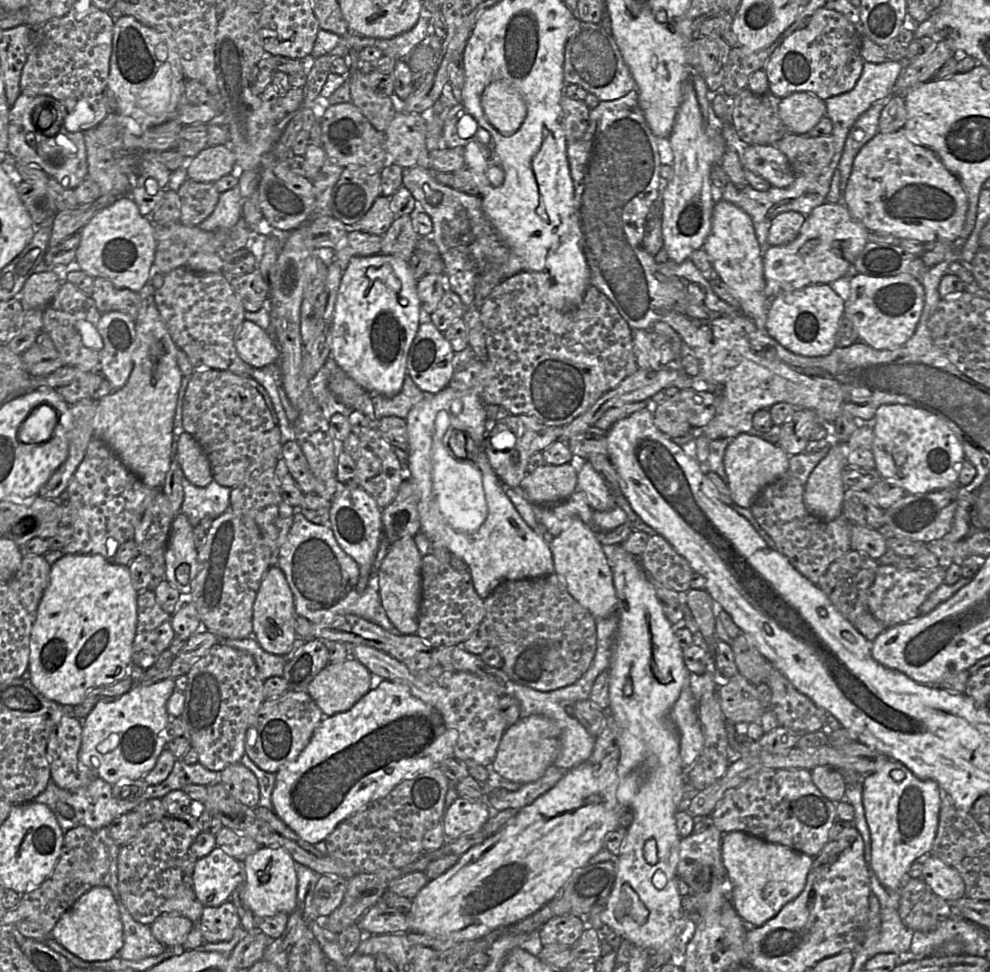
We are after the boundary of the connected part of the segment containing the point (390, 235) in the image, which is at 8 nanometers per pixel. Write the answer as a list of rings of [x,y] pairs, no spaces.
[[[410,215],[396,217],[382,237],[380,253],[409,261],[419,237]]]

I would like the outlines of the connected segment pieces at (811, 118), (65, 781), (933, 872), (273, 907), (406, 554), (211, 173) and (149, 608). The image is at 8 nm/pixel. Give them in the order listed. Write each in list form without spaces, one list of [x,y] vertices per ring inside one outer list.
[[[795,92],[780,100],[779,115],[789,133],[807,135],[826,115],[826,104],[815,94]]]
[[[64,715],[49,735],[50,776],[62,789],[75,790],[98,778],[79,759],[81,741],[82,720],[74,715]]]
[[[936,857],[925,860],[921,877],[935,895],[947,902],[965,897],[965,885],[958,871]]]
[[[282,847],[259,848],[243,862],[245,868],[245,888],[243,901],[254,916],[269,917],[277,913],[290,914],[296,907],[297,873],[295,862]]]
[[[404,537],[390,546],[378,571],[382,604],[391,622],[403,635],[415,635],[419,627],[422,557],[414,537]]]
[[[229,145],[206,147],[193,158],[186,158],[188,179],[197,182],[215,182],[230,174],[236,164]]]
[[[141,589],[137,596],[137,627],[132,664],[147,670],[175,636],[171,616],[157,603],[155,591]]]

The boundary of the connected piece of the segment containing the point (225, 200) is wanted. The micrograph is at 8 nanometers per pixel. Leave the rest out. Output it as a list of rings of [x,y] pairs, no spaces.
[[[238,184],[220,193],[214,211],[198,227],[204,231],[231,229],[241,218],[243,202]]]

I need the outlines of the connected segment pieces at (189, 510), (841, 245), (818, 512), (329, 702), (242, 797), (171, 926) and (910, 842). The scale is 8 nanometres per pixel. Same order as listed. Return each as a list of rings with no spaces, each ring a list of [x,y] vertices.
[[[180,465],[177,474],[184,491],[181,512],[187,516],[193,528],[200,524],[204,517],[215,519],[229,508],[232,488],[222,486],[215,480],[205,487],[197,487],[189,482]]]
[[[825,202],[815,207],[793,241],[764,250],[765,295],[775,298],[809,285],[831,284],[846,274],[851,278],[855,272],[853,263],[868,242],[868,229],[852,217],[843,202]]]
[[[833,442],[828,454],[811,472],[804,488],[807,511],[823,521],[832,521],[843,515],[845,445]]]
[[[330,662],[310,682],[307,693],[325,716],[351,709],[371,690],[372,673],[361,662]]]
[[[234,763],[222,770],[220,783],[242,804],[248,807],[260,806],[258,780],[242,763]]]
[[[178,912],[165,913],[150,925],[153,936],[165,947],[182,946],[193,923]]]
[[[889,759],[881,768],[865,775],[862,800],[865,819],[871,836],[871,870],[880,883],[894,891],[901,889],[912,863],[922,855],[929,855],[936,836],[942,791],[933,780],[922,780],[903,763]]]

